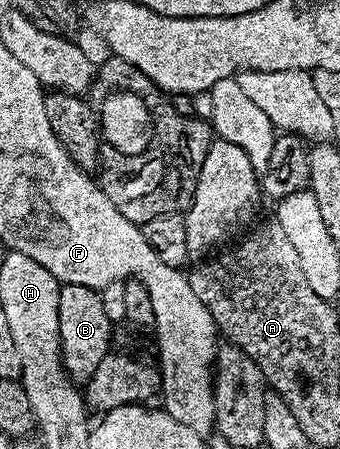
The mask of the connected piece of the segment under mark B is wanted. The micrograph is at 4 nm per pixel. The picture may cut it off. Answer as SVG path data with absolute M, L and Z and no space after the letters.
M63 285L59 293L60 351L63 354L63 367L76 382L86 383L112 348L113 322L109 315L105 315L105 303L96 290L84 285Z

